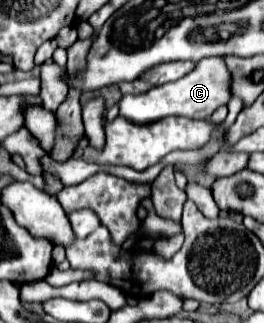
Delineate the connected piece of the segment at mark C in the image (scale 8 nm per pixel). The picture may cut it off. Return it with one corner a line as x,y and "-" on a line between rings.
207,58
195,64
195,70
189,72
185,78
155,86
137,96
123,96
119,100
119,114
129,118
135,124
149,124
167,116
187,116
195,120
207,120
219,106
227,106
231,100
231,74
227,70
225,58

